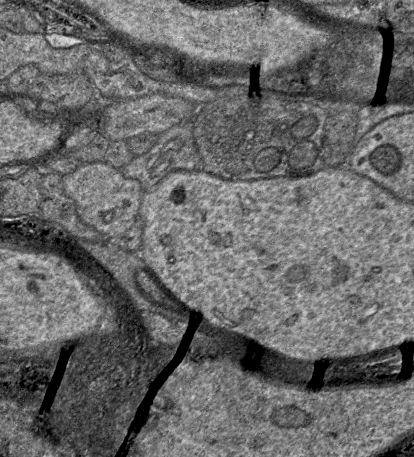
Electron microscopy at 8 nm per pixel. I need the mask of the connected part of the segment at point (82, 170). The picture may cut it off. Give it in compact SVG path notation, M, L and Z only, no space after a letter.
M81 163L74 172L62 177L65 195L75 202L81 221L94 228L107 240L119 241L139 218L143 197L140 182L125 178L121 171L111 164Z

